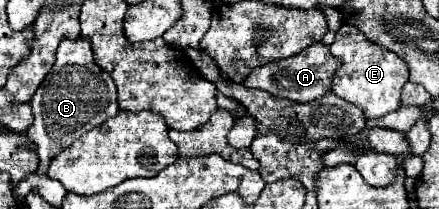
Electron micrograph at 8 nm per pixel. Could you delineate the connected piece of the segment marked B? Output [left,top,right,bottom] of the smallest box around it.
[27,35,119,173]

